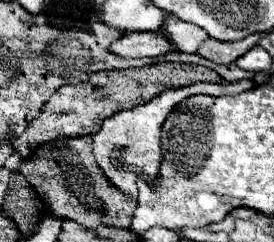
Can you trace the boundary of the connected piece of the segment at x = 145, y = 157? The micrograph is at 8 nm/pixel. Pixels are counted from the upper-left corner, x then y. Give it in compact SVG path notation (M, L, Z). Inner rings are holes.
M242 79L242 81L234 81L234 83L194 83L194 85L188 85L188 87L182 87L182 89L172 89L172 91L166 91L162 95L158 95L156 99L152 99L150 103L144 103L136 109L130 109L130 111L122 111L110 119L104 121L102 129L92 137L94 139L94 157L96 161L100 163L102 171L108 175L108 179L120 189L124 191L126 195L130 195L133 199L137 199L137 175L124 169L124 167L116 167L110 163L110 153L112 149L122 149L124 151L124 163L130 163L130 165L138 165L146 175L150 177L158 177L158 167L160 167L160 161L162 161L162 151L160 151L160 127L164 123L164 119L168 117L168 113L174 109L174 105L178 105L182 99L190 97L190 95L198 95L198 93L204 93L204 95L238 95L242 91L248 91L248 89L254 89L256 83L252 79Z

